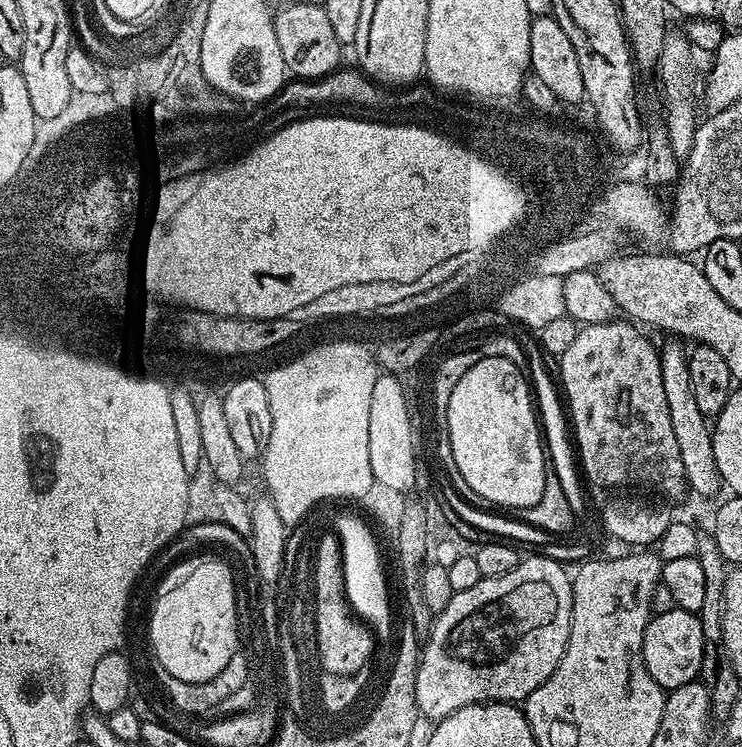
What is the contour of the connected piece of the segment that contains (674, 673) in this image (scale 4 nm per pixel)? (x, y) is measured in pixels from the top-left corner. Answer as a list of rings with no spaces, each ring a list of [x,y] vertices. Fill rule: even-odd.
[[[673,606],[668,612],[655,613],[649,620],[644,631],[644,661],[660,688],[671,690],[697,679],[703,670],[703,656],[704,636],[697,613]]]

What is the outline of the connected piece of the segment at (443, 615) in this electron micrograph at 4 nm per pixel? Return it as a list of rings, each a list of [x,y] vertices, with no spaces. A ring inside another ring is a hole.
[[[537,554],[537,556],[525,555],[510,574],[502,574],[502,578],[481,578],[478,586],[470,586],[470,590],[453,592],[450,602],[433,619],[432,628],[426,633],[426,639],[419,649],[419,668],[416,678],[416,706],[421,717],[429,716],[432,722],[445,720],[450,714],[462,710],[462,706],[471,704],[511,704],[513,702],[522,702],[531,692],[538,690],[550,674],[558,666],[558,662],[564,657],[564,651],[570,638],[572,629],[572,582],[569,573],[564,573],[565,565],[558,560],[552,560],[550,557]]]

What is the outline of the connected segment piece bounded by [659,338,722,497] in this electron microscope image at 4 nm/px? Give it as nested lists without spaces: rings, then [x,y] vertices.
[[[669,339],[665,348],[659,349],[660,369],[662,370],[662,390],[666,390],[666,406],[670,410],[670,426],[674,426],[674,438],[678,438],[678,454],[682,454],[684,477],[688,480],[689,489],[700,496],[719,497],[722,492],[722,481],[718,466],[714,462],[712,445],[712,428],[709,417],[704,416],[694,402],[691,392],[690,370],[688,369],[689,349],[679,339]]]

